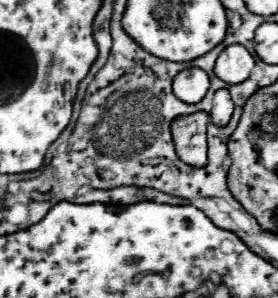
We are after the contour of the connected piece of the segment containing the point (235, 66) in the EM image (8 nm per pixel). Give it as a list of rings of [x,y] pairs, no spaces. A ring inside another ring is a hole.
[[[238,43],[232,47],[226,47],[220,57],[216,59],[214,73],[228,85],[238,85],[246,81],[254,69],[254,57],[246,51],[246,47],[240,47]]]

